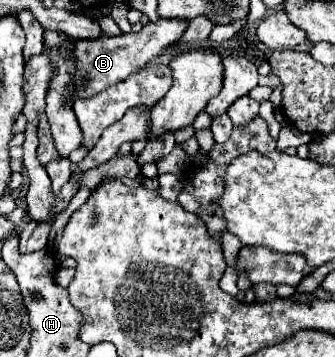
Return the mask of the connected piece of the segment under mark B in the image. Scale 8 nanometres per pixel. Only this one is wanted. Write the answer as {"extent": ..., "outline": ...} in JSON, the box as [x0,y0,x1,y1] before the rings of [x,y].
{"extent":[73,19,189,97],"outline":[[[157,19],[157,21],[149,21],[139,33],[127,33],[119,37],[101,37],[99,41],[77,41],[75,53],[79,53],[79,69],[75,71],[73,79],[79,79],[79,77],[87,79],[87,87],[77,93],[81,97],[87,97],[107,89],[109,85],[125,81],[127,75],[135,73],[135,69],[141,69],[153,57],[159,57],[167,45],[179,41],[187,25],[189,21],[183,21],[183,19]]]}

